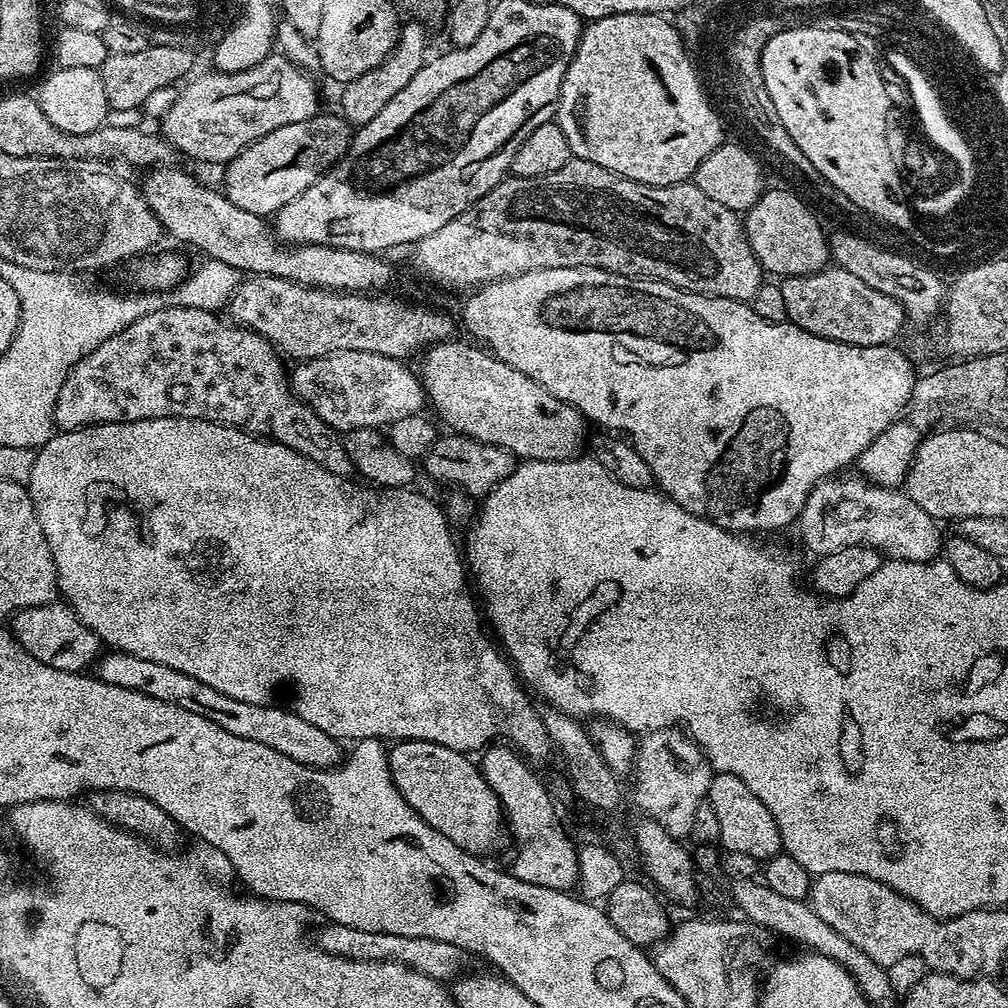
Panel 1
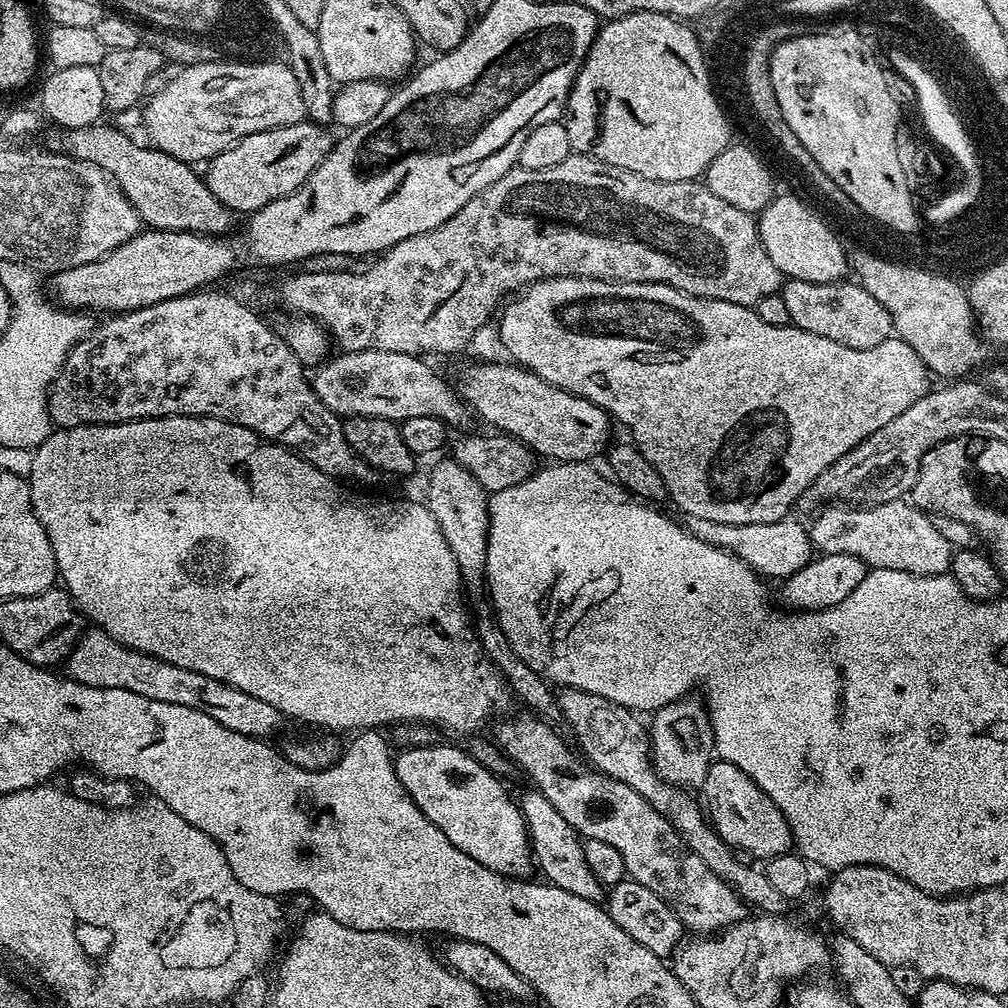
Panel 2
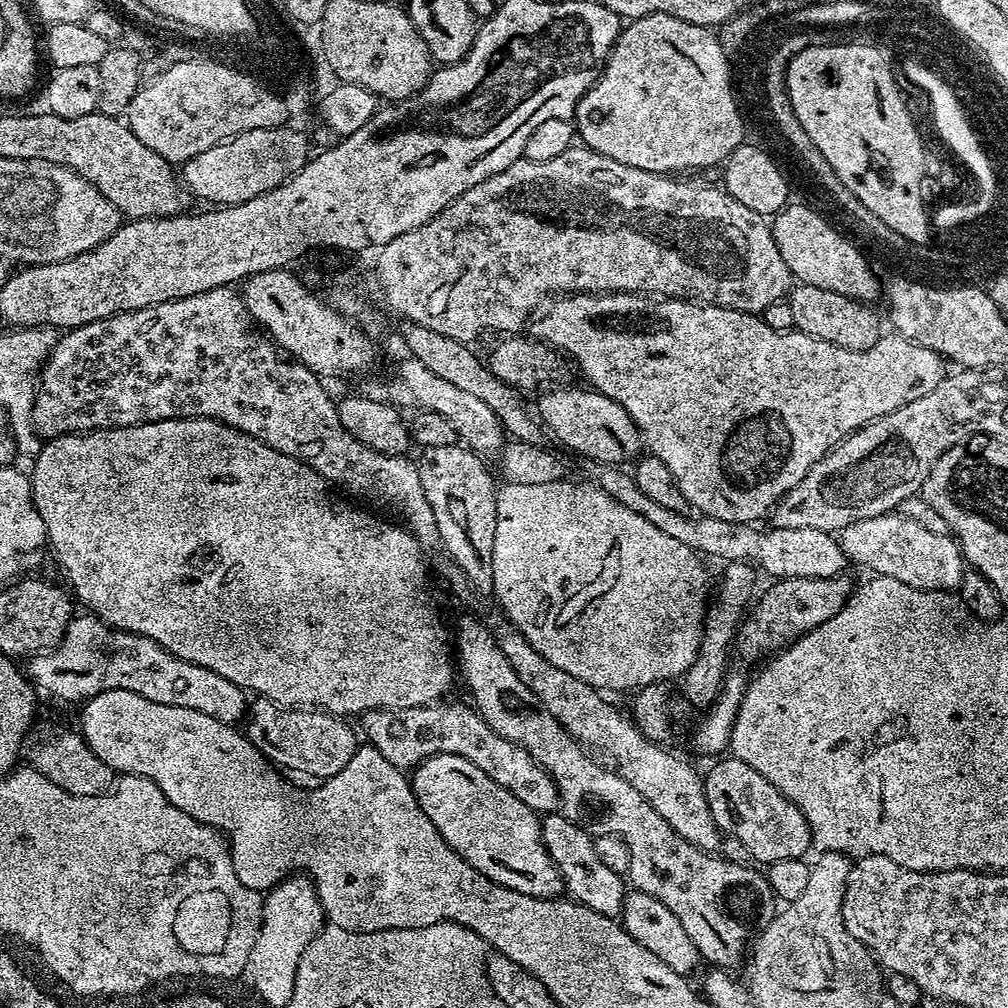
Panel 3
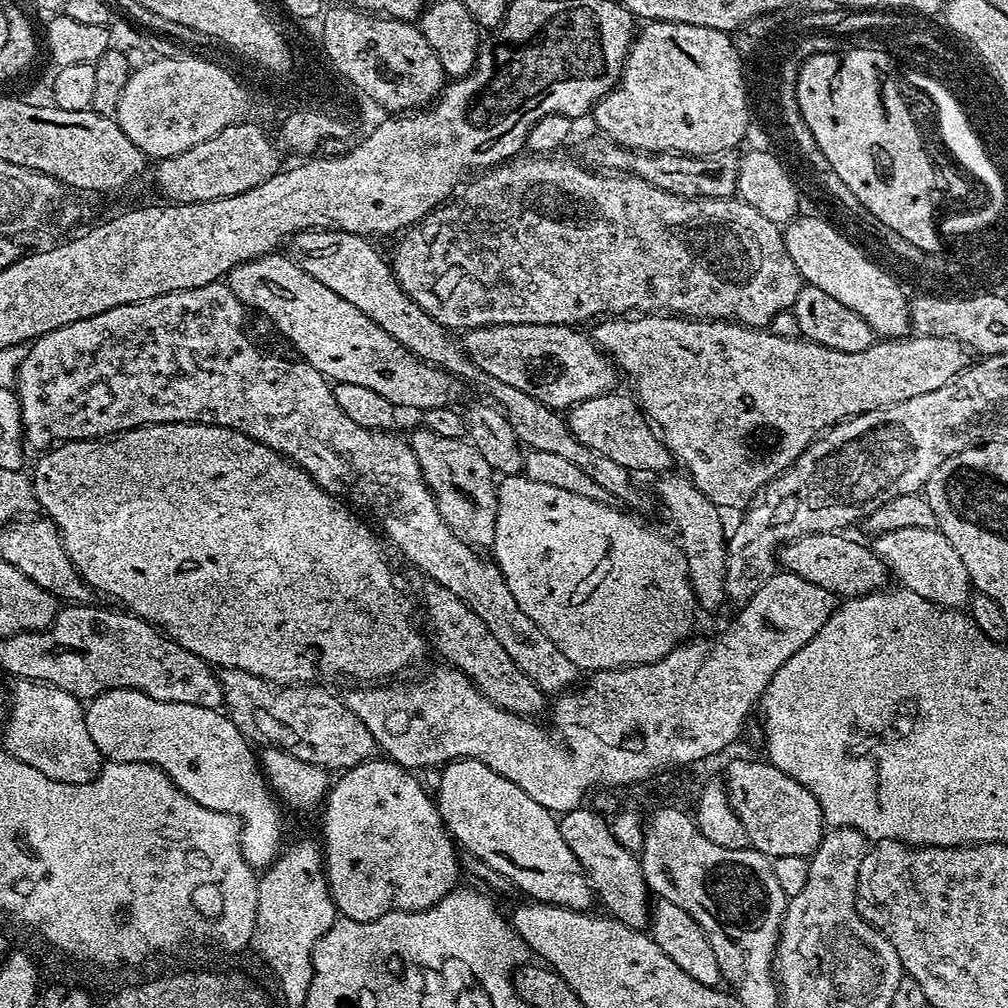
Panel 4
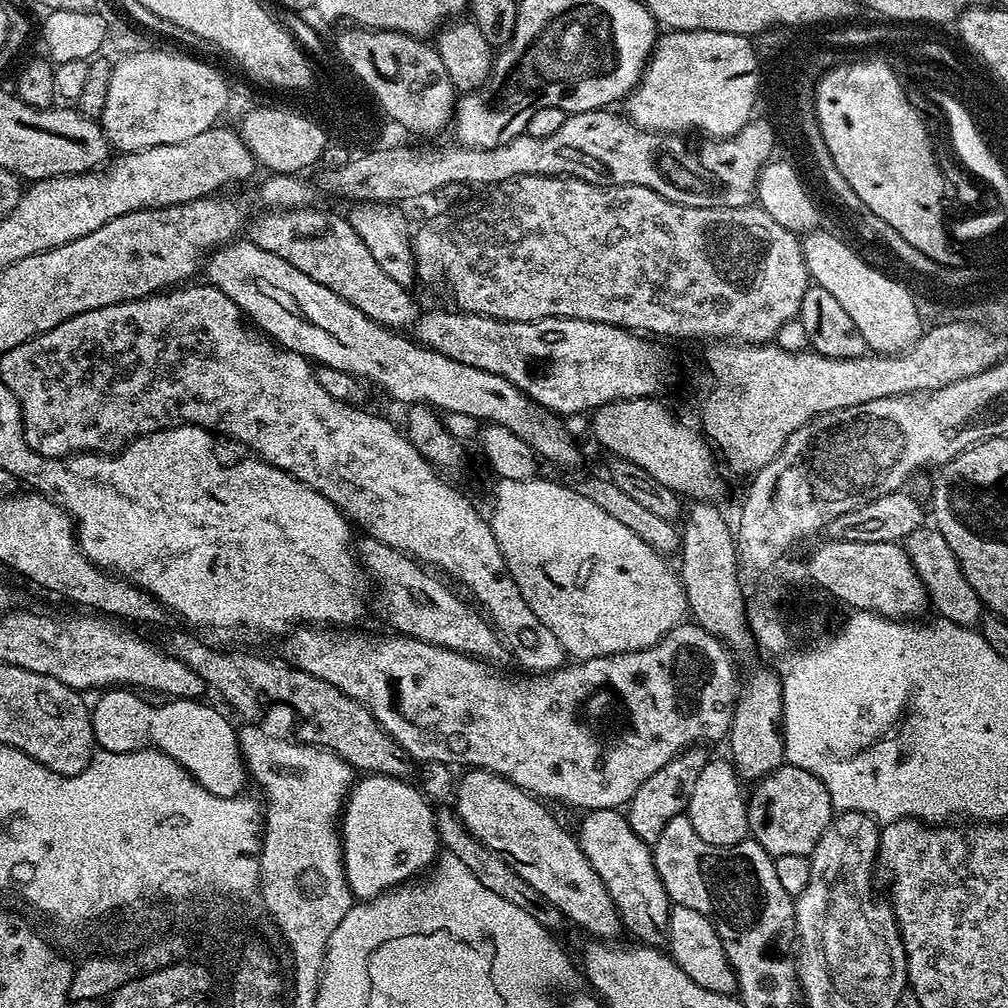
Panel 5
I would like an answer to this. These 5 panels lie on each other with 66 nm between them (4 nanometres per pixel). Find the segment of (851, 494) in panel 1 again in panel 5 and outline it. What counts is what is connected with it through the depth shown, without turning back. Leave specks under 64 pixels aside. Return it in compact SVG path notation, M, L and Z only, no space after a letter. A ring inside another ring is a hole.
M925 526L908 536L906 547L910 562L928 592L928 603L933 609L936 607L935 615L963 628L979 625L982 615L980 599L978 594L974 594L974 586L966 582L966 574L962 574L958 558L954 558L954 550L946 546L946 538L942 538L935 527Z

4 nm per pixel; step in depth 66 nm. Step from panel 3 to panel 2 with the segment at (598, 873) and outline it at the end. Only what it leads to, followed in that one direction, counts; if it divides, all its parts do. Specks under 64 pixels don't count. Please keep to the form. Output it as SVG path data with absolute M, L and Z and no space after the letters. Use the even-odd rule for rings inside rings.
M529 790L524 797L519 797L518 803L524 816L524 824L528 827L532 859L538 872L544 875L541 877L556 888L566 890L570 894L578 894L578 898L599 901L602 885L587 865L580 833L572 829L570 822L566 822L566 818L562 818L562 814L554 810L554 806L550 806L550 802L541 792Z

